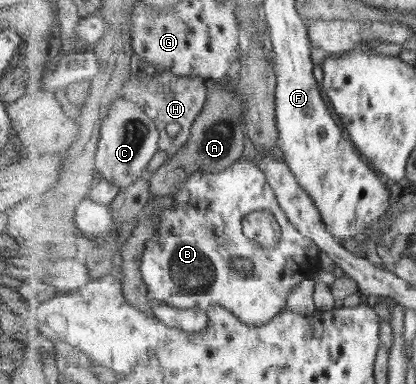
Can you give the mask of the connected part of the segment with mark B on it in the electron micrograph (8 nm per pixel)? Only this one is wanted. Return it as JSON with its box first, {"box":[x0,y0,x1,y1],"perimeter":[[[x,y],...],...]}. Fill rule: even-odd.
{"box":[142,161,320,325],"perimeter":[[[238,161],[230,169],[219,172],[194,172],[171,194],[174,205],[162,211],[162,222],[158,232],[145,244],[143,250],[142,278],[148,284],[148,297],[151,302],[164,302],[182,308],[209,310],[216,304],[224,305],[246,325],[267,324],[274,317],[286,310],[288,295],[304,279],[311,279],[320,269],[318,255],[320,246],[307,235],[300,233],[298,227],[290,221],[279,205],[274,189],[267,180],[262,168],[251,161]],[[253,211],[270,212],[278,221],[281,238],[274,249],[264,249],[242,233],[242,219]],[[248,259],[254,263],[252,274],[238,272],[232,261]]]}

